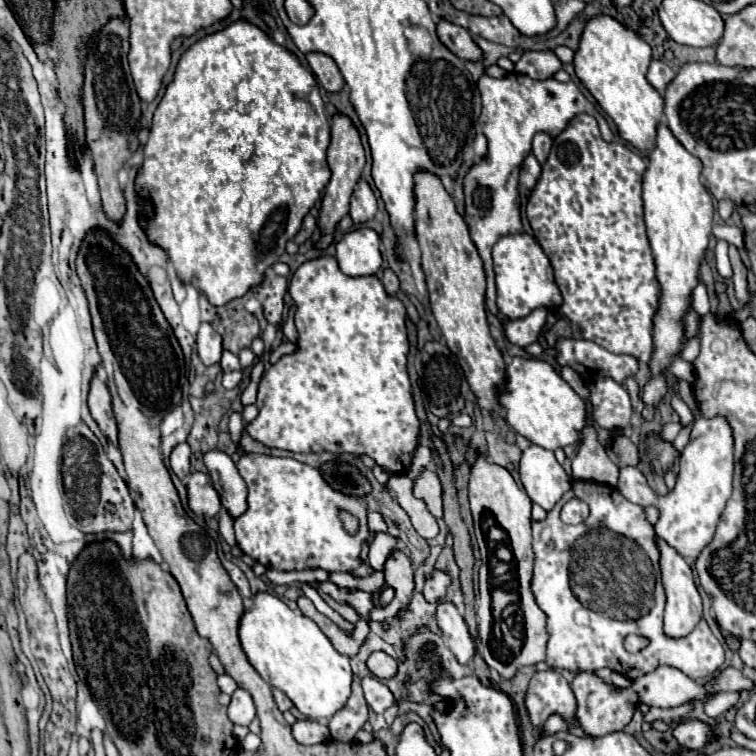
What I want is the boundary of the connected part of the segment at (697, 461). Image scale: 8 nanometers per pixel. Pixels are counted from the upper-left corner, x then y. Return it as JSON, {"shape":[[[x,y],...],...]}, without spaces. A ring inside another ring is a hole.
{"shape":[[[685,380],[678,382],[678,394],[694,415],[689,442],[679,458],[679,476],[677,484],[665,496],[651,492],[645,476],[639,468],[625,466],[619,474],[617,490],[633,504],[655,506],[659,510],[659,520],[655,522],[655,534],[675,548],[683,558],[695,560],[699,552],[713,540],[719,516],[731,496],[733,482],[733,434],[725,418],[703,418],[698,412],[692,386]]]}

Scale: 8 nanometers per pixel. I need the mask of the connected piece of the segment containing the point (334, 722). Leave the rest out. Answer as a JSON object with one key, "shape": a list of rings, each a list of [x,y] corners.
{"shape":[[[353,682],[353,696],[345,704],[343,710],[339,710],[331,720],[331,738],[339,742],[351,742],[355,734],[363,728],[363,724],[369,718],[369,706],[365,704],[365,696],[359,682]]]}

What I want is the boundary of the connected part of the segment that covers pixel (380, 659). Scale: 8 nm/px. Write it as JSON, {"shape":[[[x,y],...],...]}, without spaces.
{"shape":[[[373,652],[367,660],[367,666],[371,674],[377,678],[391,678],[397,672],[397,662],[391,656],[387,656],[385,652]]]}

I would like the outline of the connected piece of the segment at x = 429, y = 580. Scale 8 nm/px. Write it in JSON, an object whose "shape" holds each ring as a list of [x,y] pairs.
{"shape":[[[433,570],[427,578],[425,578],[425,588],[423,588],[423,596],[427,602],[441,602],[445,598],[447,586],[451,584],[451,576],[443,570]]]}

